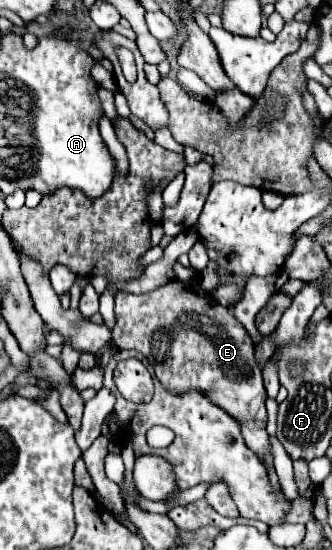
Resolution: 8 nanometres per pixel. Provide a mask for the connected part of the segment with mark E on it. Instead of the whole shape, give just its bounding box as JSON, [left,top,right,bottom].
[112,277,272,457]

